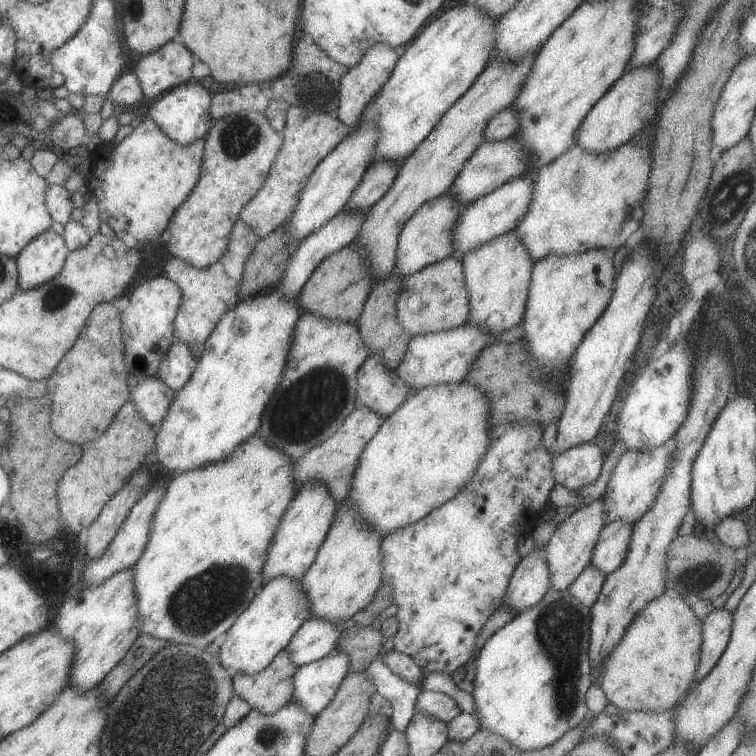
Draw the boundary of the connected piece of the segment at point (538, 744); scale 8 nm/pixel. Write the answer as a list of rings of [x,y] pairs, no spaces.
[[[548,589],[546,594],[529,609],[518,613],[508,624],[502,625],[500,630],[497,630],[488,640],[484,646],[479,650],[476,656],[475,664],[477,666],[477,673],[475,676],[475,690],[472,692],[475,698],[475,709],[477,710],[477,717],[481,724],[480,729],[488,729],[491,733],[502,737],[511,745],[517,746],[523,751],[533,751],[544,748],[553,742],[556,742],[562,735],[565,735],[568,730],[577,727],[585,720],[588,713],[590,713],[586,705],[586,692],[592,686],[594,680],[591,675],[592,665],[588,654],[589,644],[591,639],[591,607],[583,605],[578,602],[568,589],[556,590]]]

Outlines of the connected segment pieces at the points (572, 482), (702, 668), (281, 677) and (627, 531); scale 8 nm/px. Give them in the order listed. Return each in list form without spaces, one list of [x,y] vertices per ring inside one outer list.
[[[582,443],[557,455],[552,454],[553,475],[556,483],[569,489],[594,484],[604,466],[604,452],[598,445]]]
[[[725,607],[714,609],[703,620],[701,659],[695,674],[697,685],[718,664],[731,639],[733,614]]]
[[[281,650],[264,670],[256,674],[234,673],[235,694],[246,700],[252,709],[264,714],[275,713],[292,700],[296,671],[290,653]]]
[[[620,519],[606,523],[598,537],[590,565],[607,576],[613,573],[626,560],[635,524]]]

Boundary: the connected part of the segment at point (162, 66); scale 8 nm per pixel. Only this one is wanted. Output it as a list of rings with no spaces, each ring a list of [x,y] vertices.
[[[168,41],[162,48],[138,60],[134,72],[146,98],[156,98],[175,86],[188,83],[192,77],[192,54],[183,42]]]

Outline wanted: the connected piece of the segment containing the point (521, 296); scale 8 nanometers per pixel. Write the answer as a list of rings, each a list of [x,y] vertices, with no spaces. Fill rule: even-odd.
[[[511,230],[506,234],[484,241],[479,247],[466,251],[461,258],[467,289],[469,290],[469,322],[484,329],[492,336],[500,334],[503,330],[508,330],[524,318],[531,276],[535,262],[530,256],[523,240],[519,239],[519,234]]]

